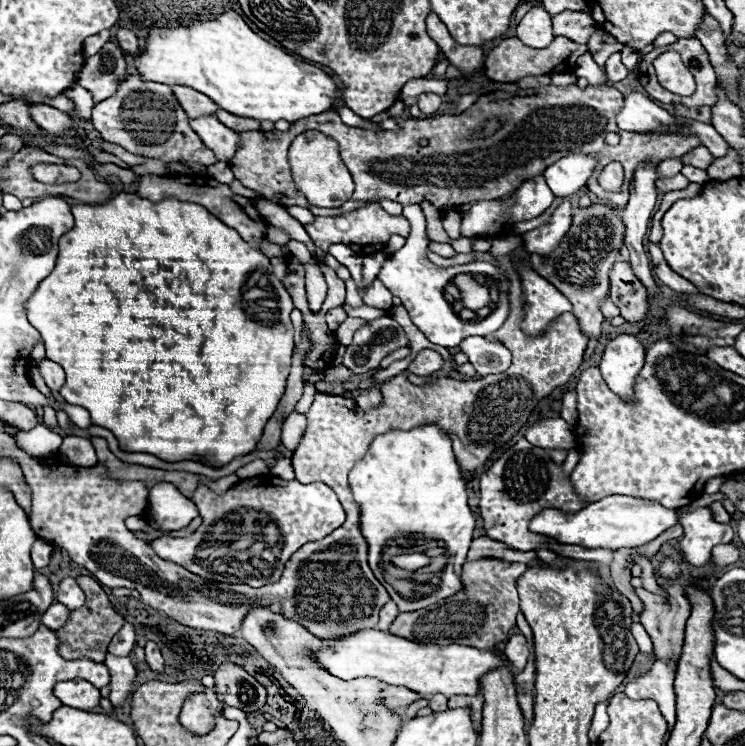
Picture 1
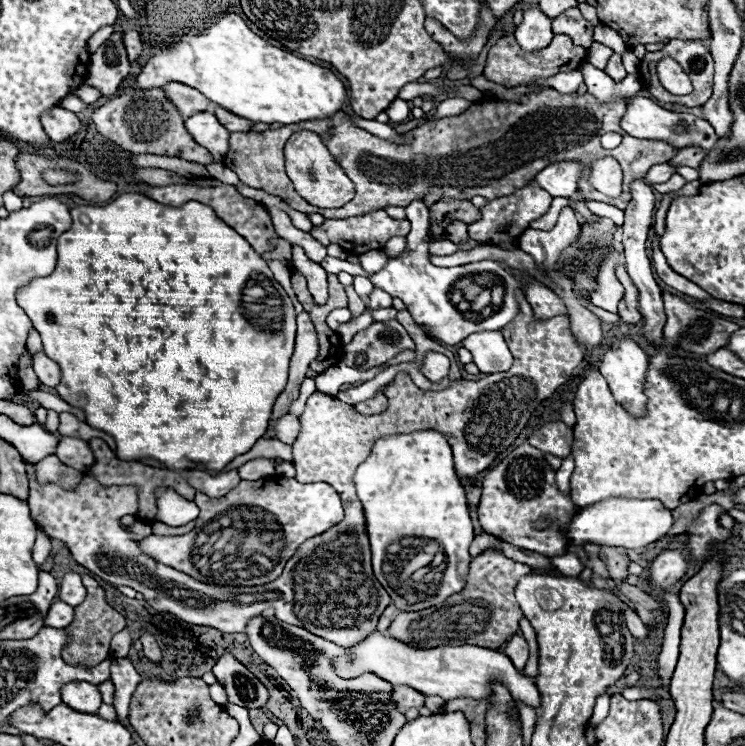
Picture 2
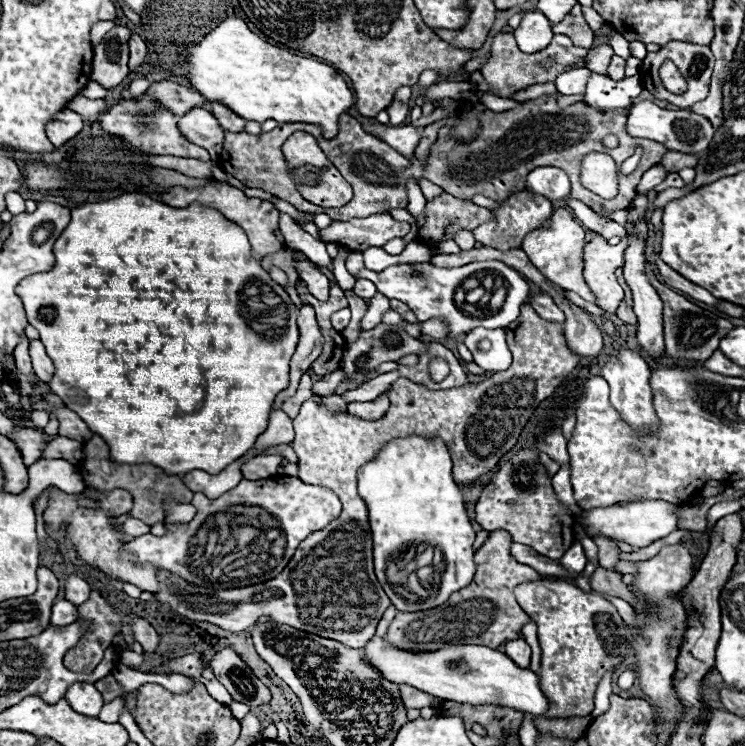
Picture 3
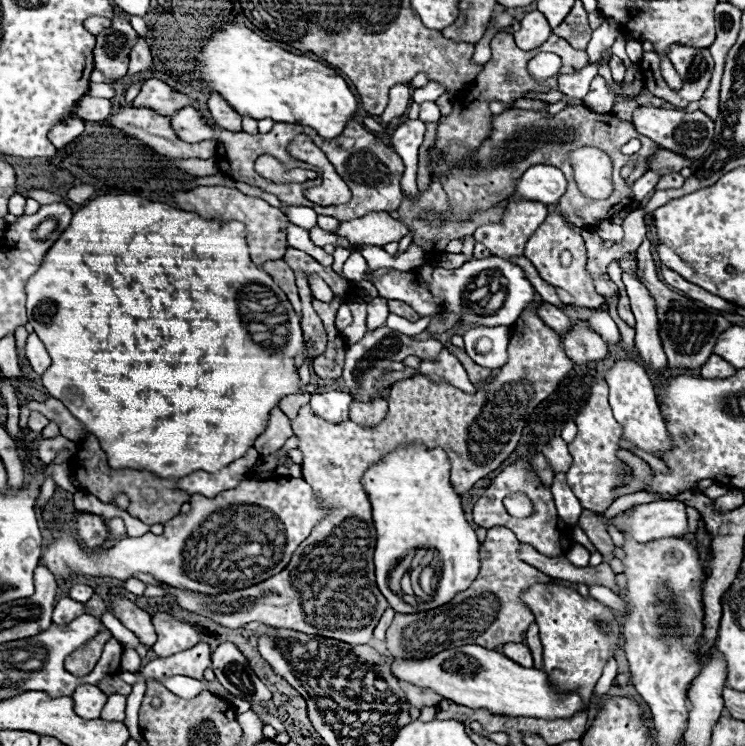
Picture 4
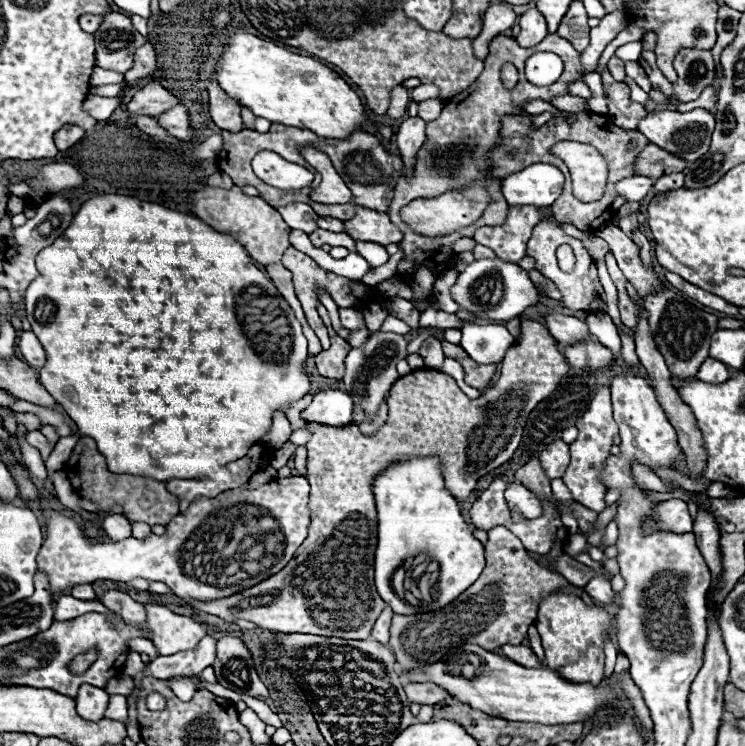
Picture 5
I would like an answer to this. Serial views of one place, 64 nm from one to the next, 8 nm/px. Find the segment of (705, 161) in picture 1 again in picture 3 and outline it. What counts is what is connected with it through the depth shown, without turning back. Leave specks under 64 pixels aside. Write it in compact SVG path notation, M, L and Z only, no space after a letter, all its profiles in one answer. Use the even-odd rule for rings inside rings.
M668 150L666 156L662 156L660 166L668 168L668 172L678 172L682 168L694 168L696 162L698 162L698 156L694 156L694 154L682 154L682 152Z

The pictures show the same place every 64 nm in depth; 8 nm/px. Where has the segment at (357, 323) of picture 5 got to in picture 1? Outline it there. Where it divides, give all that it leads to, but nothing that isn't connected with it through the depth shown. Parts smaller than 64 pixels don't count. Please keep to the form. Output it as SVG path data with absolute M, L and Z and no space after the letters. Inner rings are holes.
M334 308L326 314L326 323L332 330L337 330L338 326L348 317L344 308Z

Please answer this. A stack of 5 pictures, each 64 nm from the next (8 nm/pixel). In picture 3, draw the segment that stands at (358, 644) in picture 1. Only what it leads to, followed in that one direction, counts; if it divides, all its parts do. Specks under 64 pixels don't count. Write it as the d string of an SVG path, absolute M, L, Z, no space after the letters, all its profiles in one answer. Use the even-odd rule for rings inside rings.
M374 636L364 648L366 662L372 664L386 680L396 684L410 684L442 700L452 700L470 706L494 704L500 708L514 708L516 712L546 716L550 702L540 688L540 676L530 668L516 666L506 654L486 646L450 646L436 652L412 654L392 648L386 640Z

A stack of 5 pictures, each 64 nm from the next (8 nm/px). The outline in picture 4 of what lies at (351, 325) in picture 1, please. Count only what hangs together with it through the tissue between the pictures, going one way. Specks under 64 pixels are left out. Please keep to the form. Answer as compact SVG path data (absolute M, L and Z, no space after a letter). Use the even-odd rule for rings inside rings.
M376 296L374 300L370 300L370 302L368 302L368 318L366 318L368 330L376 330L378 326L384 326L388 314L390 314L390 312L388 312L386 300L382 300L380 296Z

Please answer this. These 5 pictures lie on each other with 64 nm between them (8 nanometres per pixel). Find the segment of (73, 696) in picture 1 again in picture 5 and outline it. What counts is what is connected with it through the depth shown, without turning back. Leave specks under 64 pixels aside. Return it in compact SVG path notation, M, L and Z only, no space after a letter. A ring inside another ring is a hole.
M82 684L76 696L76 710L84 720L98 722L104 718L104 712L108 708L108 698L110 694L106 690L90 684Z

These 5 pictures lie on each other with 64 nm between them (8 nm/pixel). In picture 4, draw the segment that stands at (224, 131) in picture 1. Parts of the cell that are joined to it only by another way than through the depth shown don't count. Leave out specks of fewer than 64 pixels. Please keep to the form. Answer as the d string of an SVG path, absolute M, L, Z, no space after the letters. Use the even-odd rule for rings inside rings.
M192 106L180 108L178 112L174 112L170 116L170 122L172 122L172 130L176 132L176 136L184 142L196 144L202 140L216 140L218 138L218 130L212 130L212 126Z

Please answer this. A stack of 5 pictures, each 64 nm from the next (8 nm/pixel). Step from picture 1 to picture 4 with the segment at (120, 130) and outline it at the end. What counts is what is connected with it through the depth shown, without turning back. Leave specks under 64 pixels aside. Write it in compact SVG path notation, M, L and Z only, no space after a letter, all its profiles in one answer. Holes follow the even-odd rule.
M124 106L120 108L116 114L112 114L110 118L110 124L124 130L126 134L130 134L132 138L140 140L142 144L150 146L152 150L156 150L158 154L164 154L164 156L170 156L170 158L212 158L214 156L214 150L218 146L218 142L210 142L206 140L204 144L186 144L182 142L174 130L170 128L170 118L168 116L160 116L156 112L152 112L150 108L132 108L132 106Z

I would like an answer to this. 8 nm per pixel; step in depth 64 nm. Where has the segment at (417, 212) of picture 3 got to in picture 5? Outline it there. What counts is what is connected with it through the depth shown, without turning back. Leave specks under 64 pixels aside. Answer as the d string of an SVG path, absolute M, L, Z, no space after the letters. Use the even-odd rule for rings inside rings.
M408 118L408 120L404 120L400 124L398 148L402 152L402 160L406 162L408 168L414 164L416 152L422 146L422 140L426 138L424 136L424 128L426 128L426 122L422 118Z

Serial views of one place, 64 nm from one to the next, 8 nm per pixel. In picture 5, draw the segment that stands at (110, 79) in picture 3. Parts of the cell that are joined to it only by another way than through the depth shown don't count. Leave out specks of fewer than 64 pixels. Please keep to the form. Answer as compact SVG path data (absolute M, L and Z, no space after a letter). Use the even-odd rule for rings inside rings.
M118 12L104 14L104 22L94 32L96 66L126 72L132 68L134 52L146 44L146 38L132 26L130 18Z

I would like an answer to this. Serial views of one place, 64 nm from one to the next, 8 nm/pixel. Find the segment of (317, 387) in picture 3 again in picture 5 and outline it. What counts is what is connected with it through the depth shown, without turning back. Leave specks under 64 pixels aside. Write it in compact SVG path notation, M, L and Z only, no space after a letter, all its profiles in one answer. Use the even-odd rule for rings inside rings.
M116 194L96 196L80 206L80 210L74 214L72 224L54 244L38 252L36 268L38 276L26 288L26 316L32 324L32 332L38 336L40 344L46 350L46 364L40 368L40 382L66 410L66 414L78 424L80 434L94 438L98 452L106 458L108 470L114 474L146 476L162 482L172 478L210 478L212 470L218 470L228 462L242 458L248 448L270 430L274 412L286 410L292 400L302 398L310 390L310 380L302 371L304 361L308 358L308 343L301 324L294 314L287 315L288 326L291 327L292 351L283 364L274 360L266 362L258 356L236 317L235 296L251 284L259 284L262 290L271 296L278 296L277 288L262 270L252 266L250 256L236 238L232 238L230 234L216 232L212 226L204 224L198 218L162 208L158 204L142 202L138 198Z

